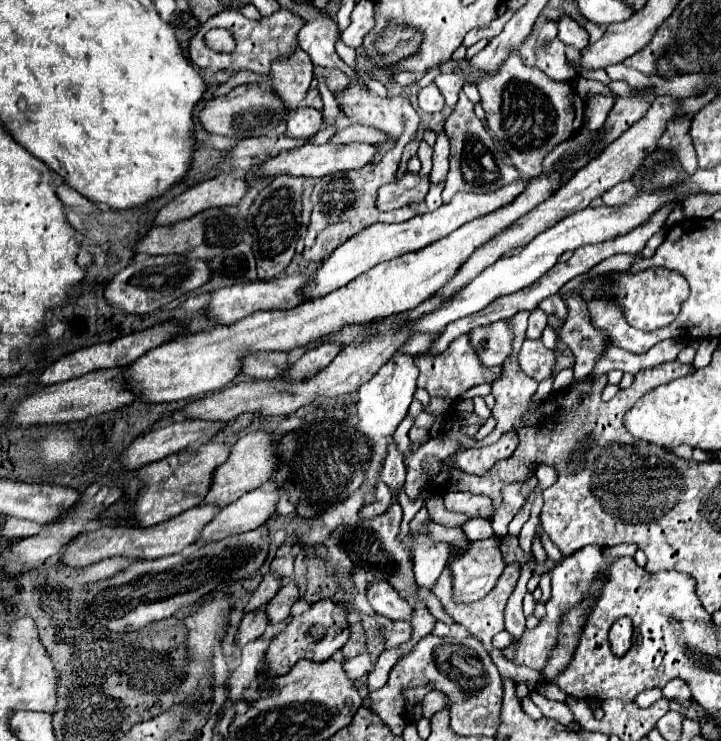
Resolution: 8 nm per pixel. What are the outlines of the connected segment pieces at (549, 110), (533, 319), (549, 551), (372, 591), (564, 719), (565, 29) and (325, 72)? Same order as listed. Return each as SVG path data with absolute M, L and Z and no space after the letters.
M518 50L510 52L498 74L478 80L478 92L482 96L488 128L496 134L512 164L526 178L536 178L544 172L542 160L554 146L568 140L576 130L576 120L584 118L584 100L580 100L572 82L552 82L540 70L524 66Z
M536 308L530 318L528 318L528 330L526 330L526 336L528 338L542 338L542 332L544 328L548 326L548 316L544 314L544 310Z
M538 526L538 532L540 532L540 540L542 540L542 546L544 546L544 550L546 550L546 556L550 558L550 560L554 560L554 562L560 562L560 560L564 560L564 556L560 554L560 550L548 540L548 536L544 534L544 530L542 530L542 526Z
M380 580L376 584L368 584L366 596L368 596L368 602L372 604L372 608L390 620L408 620L414 612L412 604L408 600L404 600L384 580Z
M530 692L530 698L532 702L542 710L542 714L546 718L554 718L558 720L560 724L570 724L574 720L570 708L566 704L560 704L560 702L554 702L554 700L548 700L546 696L542 696L540 692Z
M564 16L564 18L558 20L558 30L560 30L558 32L558 38L564 44L576 46L578 50L584 48L588 44L588 40L590 40L590 34L574 18L568 18L568 16Z
M316 66L314 68L314 76L318 76L318 74L324 76L324 80L326 80L326 84L328 84L332 94L338 94L340 90L344 90L344 88L348 88L352 84L352 80L342 70L328 70L328 68Z

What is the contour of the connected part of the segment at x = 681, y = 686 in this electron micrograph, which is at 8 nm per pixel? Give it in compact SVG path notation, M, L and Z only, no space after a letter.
M672 680L668 682L664 688L662 688L662 694L664 698L676 698L676 696L682 696L682 698L690 698L690 688L684 680Z

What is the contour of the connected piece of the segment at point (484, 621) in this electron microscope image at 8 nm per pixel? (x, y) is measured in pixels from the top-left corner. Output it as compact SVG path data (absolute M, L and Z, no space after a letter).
M506 566L504 572L502 572L502 576L500 576L500 580L498 580L498 584L494 586L494 590L488 596L484 596L482 600L472 602L472 604L456 604L452 600L452 584L450 584L452 582L452 572L448 568L444 568L444 572L438 578L438 582L436 582L436 586L434 586L432 592L444 604L444 610L456 620L455 625L457 625L460 640L468 638L468 636L476 638L478 642L484 644L484 648L488 650L489 654L492 649L491 640L494 638L494 634L498 634L500 630L504 630L504 606L506 606L506 602L508 602L508 598L512 594L512 586L516 584L516 578L518 578L518 568L516 566Z

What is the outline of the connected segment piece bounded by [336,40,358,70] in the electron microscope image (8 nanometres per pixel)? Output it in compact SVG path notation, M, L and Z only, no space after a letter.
M338 40L338 42L336 42L336 52L338 52L338 56L340 56L348 66L352 66L352 68L356 68L356 70L358 70L354 48L350 48L350 46L346 46L342 40Z

